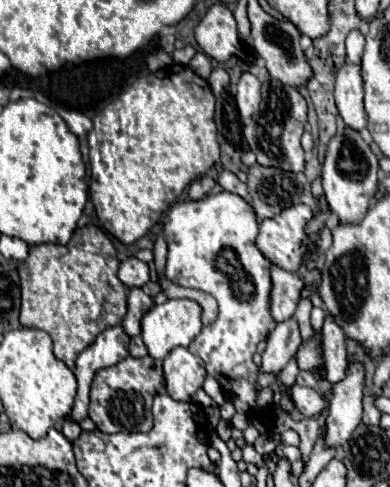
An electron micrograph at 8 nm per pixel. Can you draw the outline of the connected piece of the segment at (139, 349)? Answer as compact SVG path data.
M141 336L131 338L129 345L129 354L135 358L142 358L148 355L147 349L143 344Z

